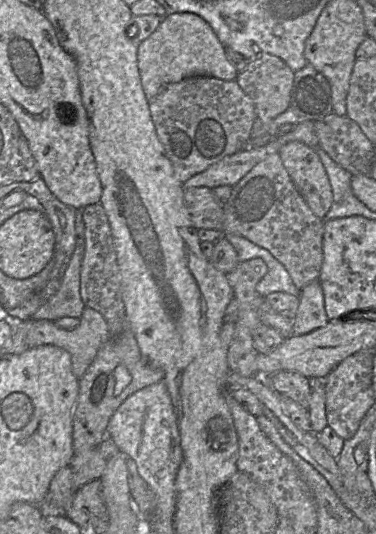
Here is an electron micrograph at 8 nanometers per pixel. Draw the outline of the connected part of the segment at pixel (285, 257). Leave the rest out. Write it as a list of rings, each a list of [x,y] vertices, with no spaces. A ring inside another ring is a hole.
[[[279,153],[269,154],[257,163],[233,187],[228,201],[222,205],[223,234],[242,236],[252,243],[268,250],[287,270],[294,285],[302,289],[315,280],[319,280],[323,262],[323,233],[325,220],[316,216],[286,171]]]

